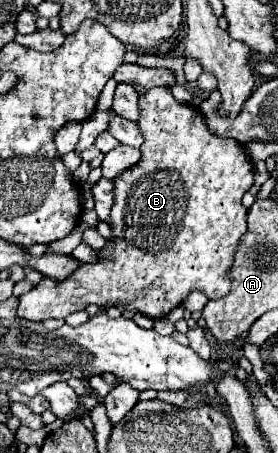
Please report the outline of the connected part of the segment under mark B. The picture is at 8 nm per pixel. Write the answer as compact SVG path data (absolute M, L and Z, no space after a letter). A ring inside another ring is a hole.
M153 87L139 99L141 119L137 121L145 145L141 145L141 165L129 169L125 177L115 181L115 205L111 209L113 241L97 251L101 261L95 265L81 263L81 269L69 277L69 281L45 281L19 297L17 317L27 321L65 319L71 313L83 311L87 305L113 303L123 311L139 311L151 319L165 317L171 309L183 303L191 289L201 289L209 299L229 293L227 269L233 263L239 239L247 231L247 209L241 205L241 197L253 185L255 167L251 157L243 151L243 145L229 137L213 137L205 129L205 117L191 105L177 103L169 89Z

